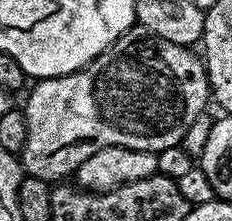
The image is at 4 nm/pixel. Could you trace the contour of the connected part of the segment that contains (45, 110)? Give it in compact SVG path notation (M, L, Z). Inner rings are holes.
M128 30L117 39L104 53L100 53L87 67L81 67L78 71L73 71L60 77L51 79L39 79L33 84L34 88L30 91L30 96L26 99L24 106L24 118L26 120L26 140L22 143L20 152L20 164L23 172L29 178L42 179L45 183L53 184L55 181L62 181L65 175L73 176L77 172L79 164L88 161L92 153L100 153L100 149L105 147L123 147L124 149L140 149L141 151L160 152L169 147L177 147L182 142L184 133L188 133L188 125L196 121L207 110L206 102L211 102L210 82L206 76L205 62L193 50L190 49L172 49L171 44L159 42L158 51L138 51L134 44L133 30Z

